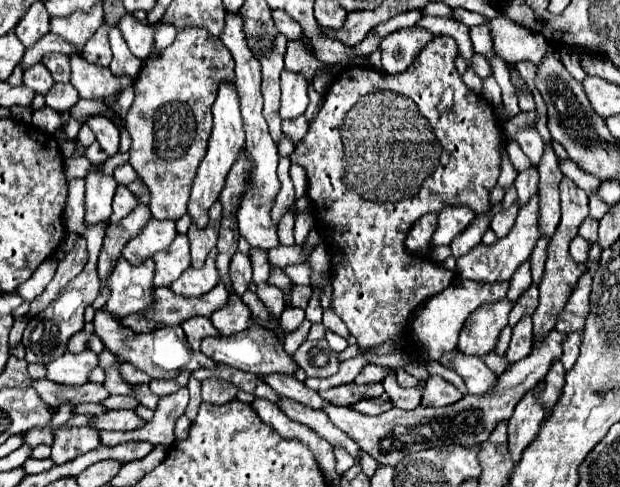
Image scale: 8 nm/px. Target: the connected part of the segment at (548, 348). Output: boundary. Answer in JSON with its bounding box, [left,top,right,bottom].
[324,330,562,466]

